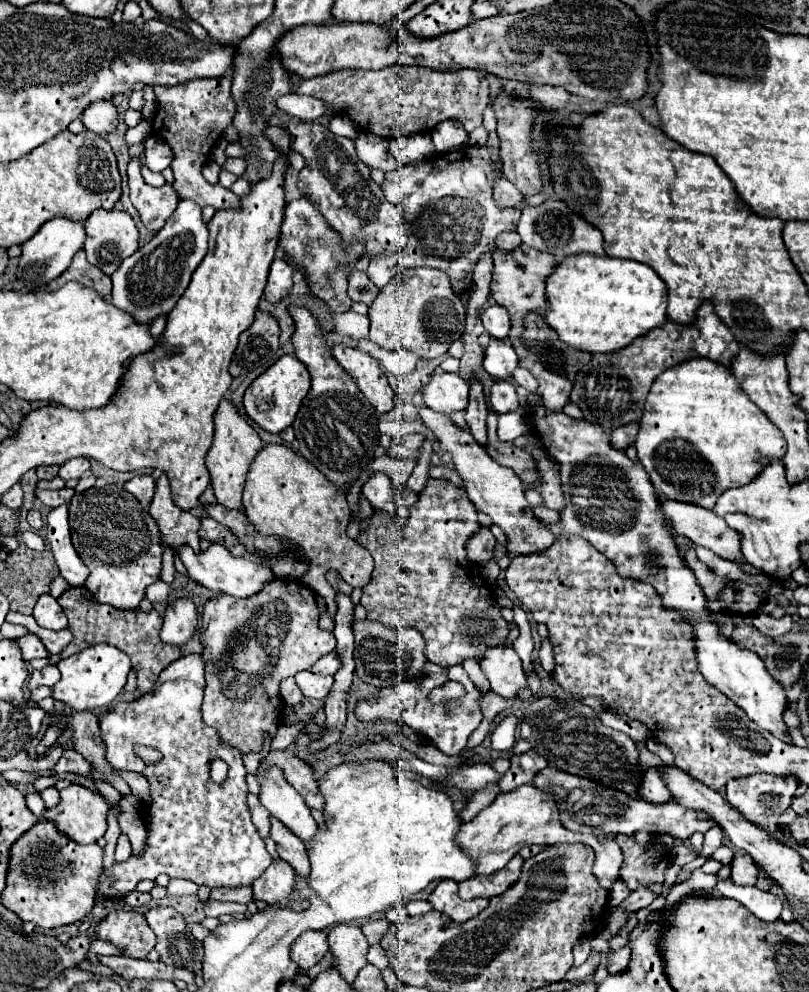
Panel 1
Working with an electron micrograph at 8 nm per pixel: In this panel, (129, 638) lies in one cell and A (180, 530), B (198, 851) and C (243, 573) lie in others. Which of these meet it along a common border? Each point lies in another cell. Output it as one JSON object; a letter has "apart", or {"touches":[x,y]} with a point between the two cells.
{"A":"apart","B":{"touches":[159,676]},"C":"apart"}

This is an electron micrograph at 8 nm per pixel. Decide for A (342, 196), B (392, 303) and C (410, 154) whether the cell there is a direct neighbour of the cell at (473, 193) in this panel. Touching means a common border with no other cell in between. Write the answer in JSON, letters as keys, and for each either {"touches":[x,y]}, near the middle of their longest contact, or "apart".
{"A":{"touches":[404,224]},"B":{"touches":[428,266]},"C":{"touches":[420,161]}}

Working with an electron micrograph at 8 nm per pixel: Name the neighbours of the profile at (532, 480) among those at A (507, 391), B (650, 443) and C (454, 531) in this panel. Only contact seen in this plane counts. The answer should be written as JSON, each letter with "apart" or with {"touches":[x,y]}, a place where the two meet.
{"A":{"touches":[494,409]},"B":"apart","C":"apart"}

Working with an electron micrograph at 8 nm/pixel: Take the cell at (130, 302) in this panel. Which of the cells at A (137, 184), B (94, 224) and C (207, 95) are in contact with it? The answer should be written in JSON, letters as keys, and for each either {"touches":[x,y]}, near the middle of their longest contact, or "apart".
{"A":{"touches":[168,217]},"B":{"touches":[123,260]},"C":{"touches":[193,201]}}

